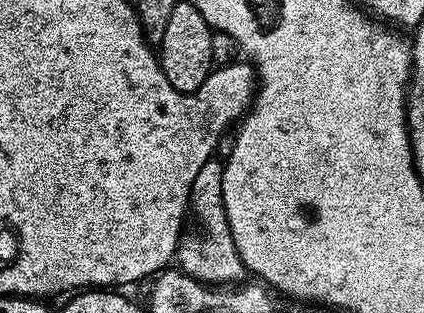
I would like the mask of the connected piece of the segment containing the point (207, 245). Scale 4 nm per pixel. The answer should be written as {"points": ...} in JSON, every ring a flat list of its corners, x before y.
{"points":[[212,157,198,170,191,187,189,209,191,215,196,216,202,234,185,235,176,250,174,257,179,271,204,284,213,286,234,286,241,283,247,275,247,268,238,254,233,235,230,234,229,219,226,218,225,202,222,198,224,185,224,165,221,159]]}

